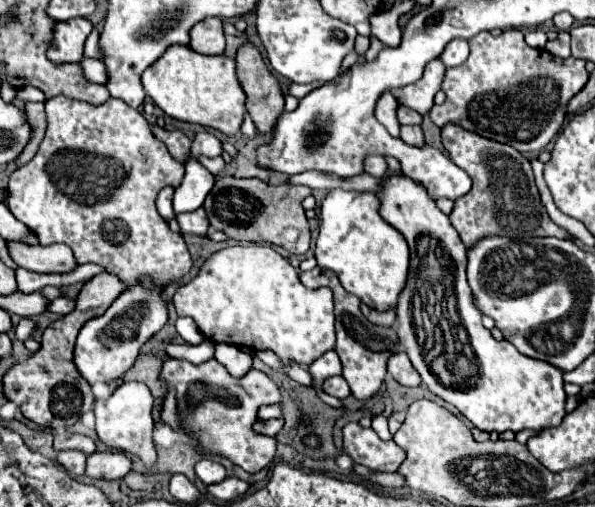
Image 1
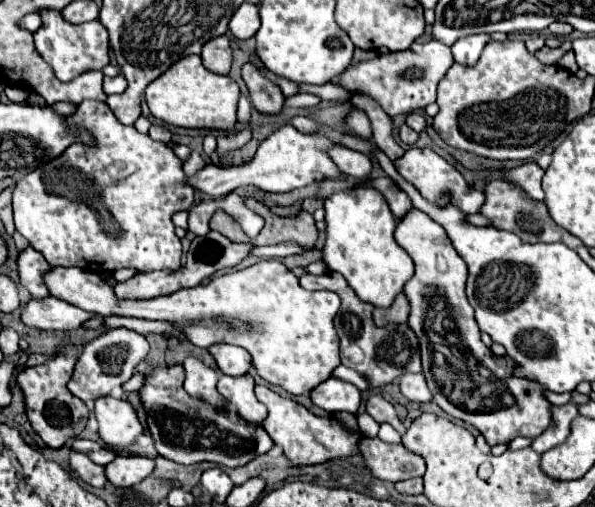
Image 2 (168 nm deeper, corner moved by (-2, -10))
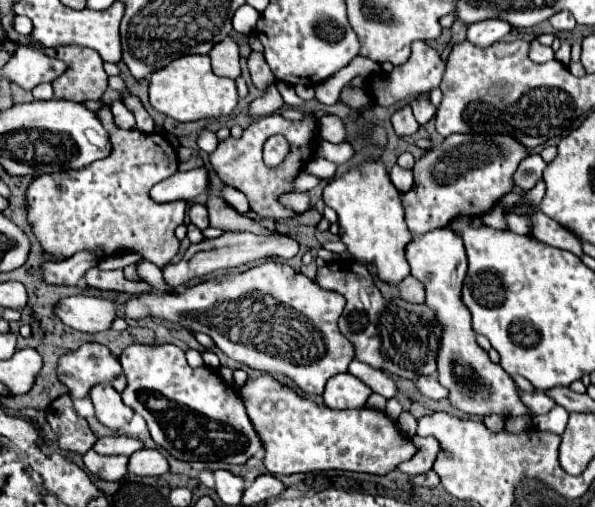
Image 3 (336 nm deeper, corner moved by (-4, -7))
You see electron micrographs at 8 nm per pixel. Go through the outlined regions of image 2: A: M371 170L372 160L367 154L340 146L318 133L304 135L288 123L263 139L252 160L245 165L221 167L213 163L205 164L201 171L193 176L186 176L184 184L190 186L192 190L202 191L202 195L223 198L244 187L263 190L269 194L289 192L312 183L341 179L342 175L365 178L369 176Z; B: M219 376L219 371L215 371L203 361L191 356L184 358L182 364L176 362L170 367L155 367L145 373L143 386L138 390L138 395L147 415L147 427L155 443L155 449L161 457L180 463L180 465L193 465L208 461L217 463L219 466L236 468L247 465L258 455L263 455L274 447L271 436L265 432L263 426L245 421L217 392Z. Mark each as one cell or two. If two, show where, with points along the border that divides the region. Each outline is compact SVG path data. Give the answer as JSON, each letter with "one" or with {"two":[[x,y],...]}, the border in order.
{"A":{"two":[[335,143],[327,153],[330,160],[343,174]]},"B":{"two":[[182,364],[185,373],[183,387],[189,394],[201,396],[214,404],[227,404]]}}

